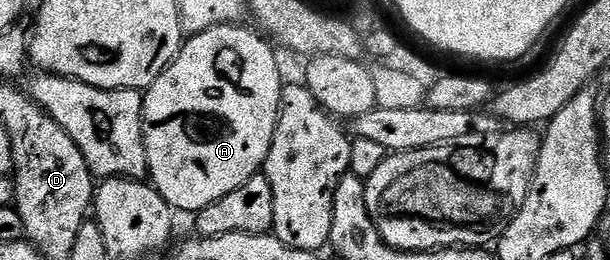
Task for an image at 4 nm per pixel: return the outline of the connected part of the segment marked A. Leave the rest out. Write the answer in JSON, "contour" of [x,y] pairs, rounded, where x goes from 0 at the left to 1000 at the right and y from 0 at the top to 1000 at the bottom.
{"contour":[[[397,88],[364,92],[362,100],[349,100],[334,123],[308,135],[302,150],[293,204],[287,212],[287,235],[234,354],[234,542],[241,581],[244,692],[264,746],[264,762],[270,762],[274,788],[289,819],[318,823],[336,792],[349,792],[349,777],[369,762],[369,746],[382,746],[382,731],[402,715],[402,700],[426,673],[428,650],[436,635],[441,562],[448,546],[448,500],[457,465],[457,396],[461,392],[467,296],[464,296],[462,269],[457,265],[457,231],[451,219],[449,192],[443,185],[446,173],[416,104],[411,104],[413,112],[398,104]]]}

